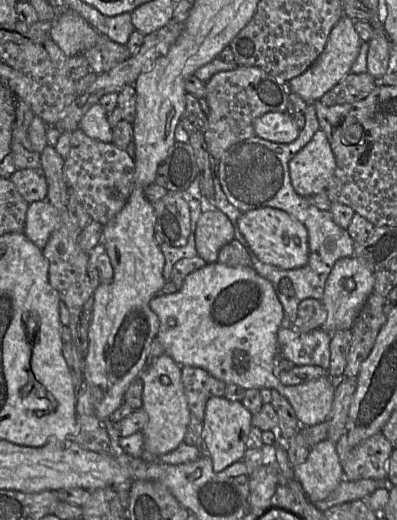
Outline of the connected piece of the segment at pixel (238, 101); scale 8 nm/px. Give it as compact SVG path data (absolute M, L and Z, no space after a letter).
M238 65L234 70L221 71L213 75L206 82L205 98L199 99L207 114L208 126L203 135L211 157L219 161L232 145L256 135L254 122L265 113L287 112L289 94L286 81L278 80L259 67Z

